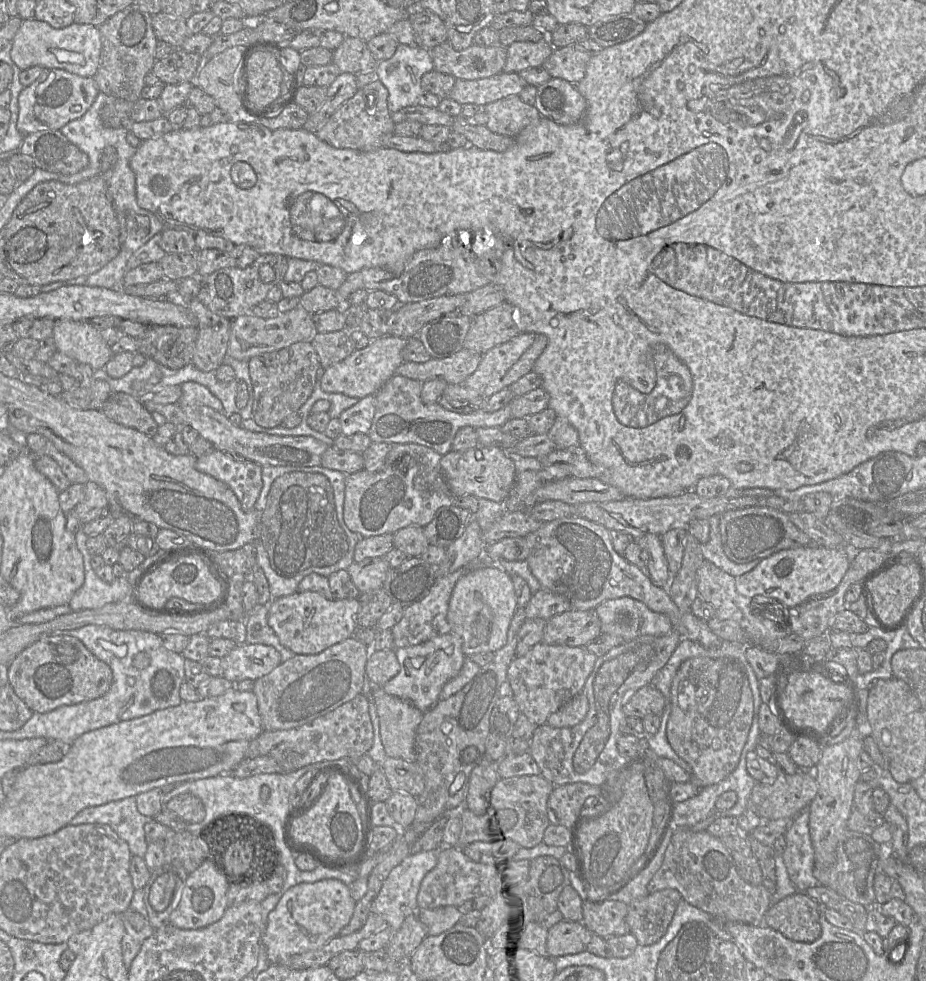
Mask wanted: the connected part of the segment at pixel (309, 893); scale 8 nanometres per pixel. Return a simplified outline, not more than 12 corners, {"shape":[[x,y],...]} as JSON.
{"shape":[[336,879],[284,891],[262,933],[270,963],[317,950],[351,920]]}

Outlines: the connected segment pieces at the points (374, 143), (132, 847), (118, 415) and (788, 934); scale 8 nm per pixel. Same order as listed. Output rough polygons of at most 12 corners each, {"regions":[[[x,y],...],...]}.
{"regions":[[[358,89],[315,135],[369,152],[394,134],[388,90]],[[130,796],[84,808],[69,824],[107,824],[131,855],[147,850],[152,819]],[[112,392],[102,411],[112,421],[154,437],[158,424],[141,401]],[[805,892],[772,904],[764,924],[811,943],[821,935],[820,906]]]}

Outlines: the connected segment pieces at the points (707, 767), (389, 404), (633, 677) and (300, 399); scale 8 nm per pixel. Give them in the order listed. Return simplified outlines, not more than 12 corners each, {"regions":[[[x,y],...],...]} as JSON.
{"regions":[[[745,648],[684,661],[667,739],[700,788],[737,767],[753,721]],[[394,374],[375,394],[371,442],[441,456],[465,426],[501,428],[510,404],[451,412]],[[672,628],[597,657],[584,720],[538,725],[530,753],[554,786],[606,789],[633,764],[623,706],[680,640]],[[296,342],[248,360],[255,423],[275,428],[313,392],[318,355]]]}

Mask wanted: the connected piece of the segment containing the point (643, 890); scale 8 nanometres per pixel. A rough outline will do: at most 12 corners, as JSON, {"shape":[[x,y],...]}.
{"shape":[[675,829],[666,832],[655,855],[624,888],[609,896],[628,905],[649,893]]}

